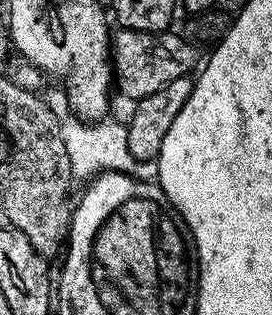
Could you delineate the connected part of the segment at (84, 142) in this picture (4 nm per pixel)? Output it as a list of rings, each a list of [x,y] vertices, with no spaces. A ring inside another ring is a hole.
[[[78,116],[64,117],[61,121],[61,140],[65,140],[65,152],[69,152],[71,173],[76,179],[90,180],[104,172],[128,174],[142,182],[154,182],[159,176],[159,163],[139,162],[129,152],[127,127],[120,122],[84,120]]]

